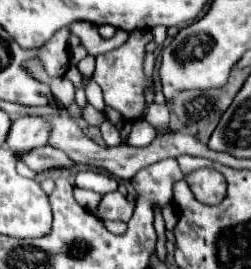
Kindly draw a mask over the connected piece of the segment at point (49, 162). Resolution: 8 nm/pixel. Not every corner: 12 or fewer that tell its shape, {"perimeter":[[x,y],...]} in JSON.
{"perimeter":[[34,148],[18,156],[30,170],[68,168],[74,162],[58,148]]}

